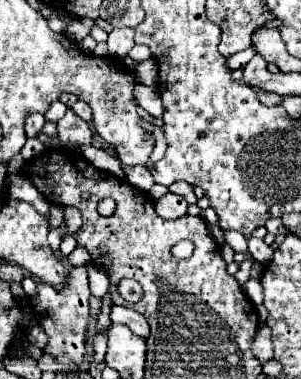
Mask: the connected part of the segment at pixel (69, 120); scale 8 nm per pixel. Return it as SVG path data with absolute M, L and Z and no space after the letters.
M67 110L67 114L57 122L57 132L59 132L59 140L63 144L87 146L87 144L91 144L91 138L93 138L89 124L85 120L81 120L79 116L75 116L71 110Z

